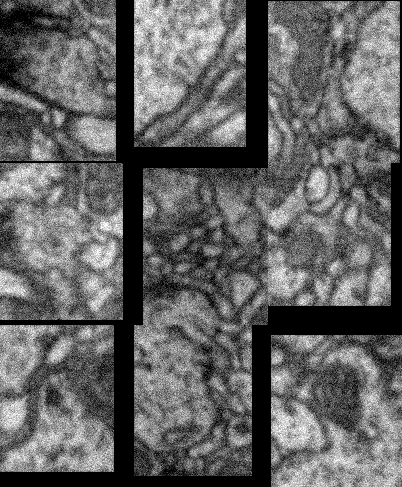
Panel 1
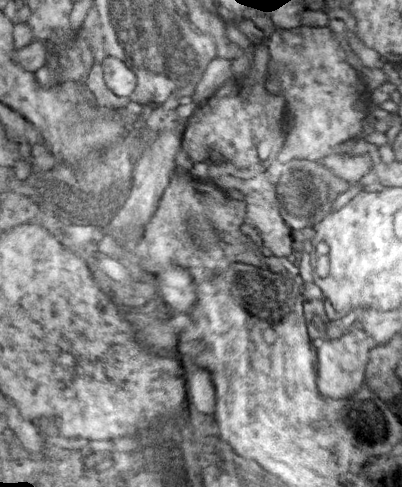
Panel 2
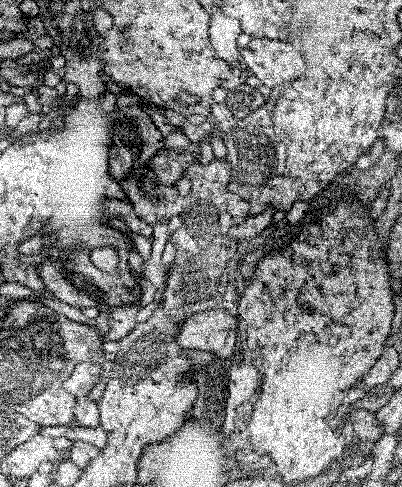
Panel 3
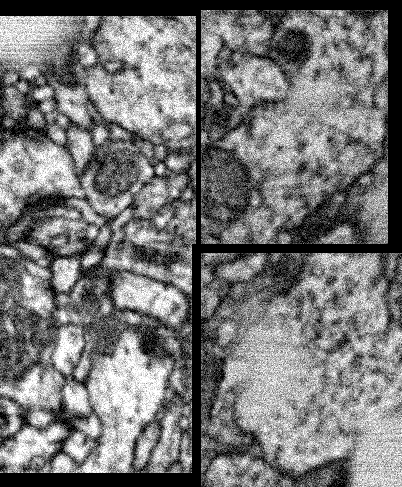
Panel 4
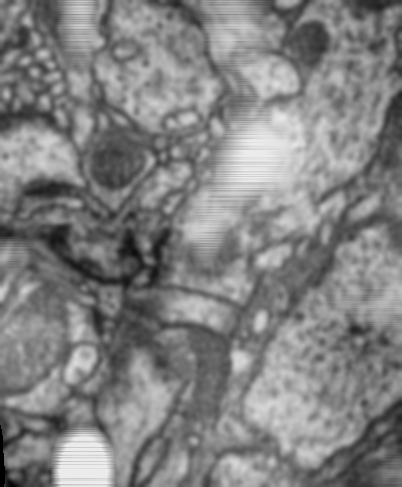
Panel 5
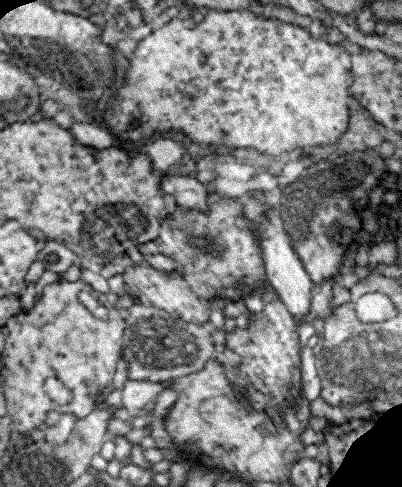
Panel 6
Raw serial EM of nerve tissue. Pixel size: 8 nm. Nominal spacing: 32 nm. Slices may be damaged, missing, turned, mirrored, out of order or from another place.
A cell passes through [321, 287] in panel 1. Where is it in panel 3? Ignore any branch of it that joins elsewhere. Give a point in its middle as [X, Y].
[82, 454]

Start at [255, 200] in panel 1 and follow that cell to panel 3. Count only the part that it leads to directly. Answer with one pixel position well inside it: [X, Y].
[102, 20]

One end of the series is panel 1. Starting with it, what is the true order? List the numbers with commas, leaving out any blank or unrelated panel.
1, 6, 2, 5, 4, 3

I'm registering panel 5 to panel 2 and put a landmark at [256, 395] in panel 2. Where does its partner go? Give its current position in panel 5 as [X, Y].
[324, 152]

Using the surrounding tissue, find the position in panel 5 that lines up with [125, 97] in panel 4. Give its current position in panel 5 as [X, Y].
[131, 84]

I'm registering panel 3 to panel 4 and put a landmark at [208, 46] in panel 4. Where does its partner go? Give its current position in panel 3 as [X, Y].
[227, 29]

